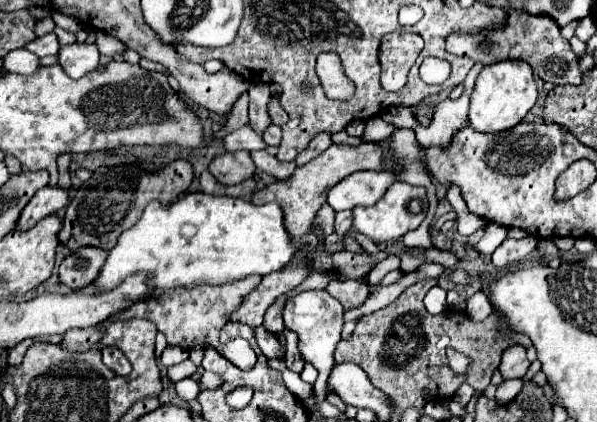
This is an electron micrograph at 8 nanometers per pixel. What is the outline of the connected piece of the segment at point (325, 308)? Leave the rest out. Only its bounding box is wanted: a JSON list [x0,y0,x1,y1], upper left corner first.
[282,291,344,399]

